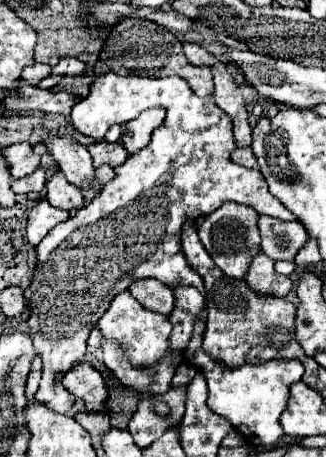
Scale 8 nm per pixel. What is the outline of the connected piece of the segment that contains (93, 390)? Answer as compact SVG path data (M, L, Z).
M80 362L72 370L68 370L64 388L80 398L88 412L108 412L106 380L92 364Z

